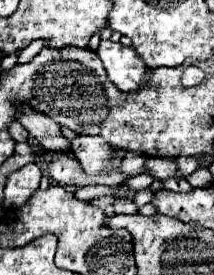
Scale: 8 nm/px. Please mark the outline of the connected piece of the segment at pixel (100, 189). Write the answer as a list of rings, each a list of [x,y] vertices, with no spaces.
[[[125,184],[120,186],[86,186],[74,192],[74,196],[76,196],[76,198],[78,198],[79,200],[93,200],[104,195],[114,195],[114,193],[120,189],[124,190],[130,188]]]

